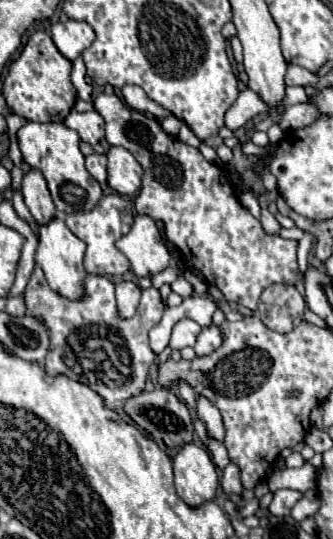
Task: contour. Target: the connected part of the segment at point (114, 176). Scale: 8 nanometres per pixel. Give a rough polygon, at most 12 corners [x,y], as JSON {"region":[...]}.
{"region":[[121,146],[107,152],[107,184],[121,196],[141,186],[141,166]]}

